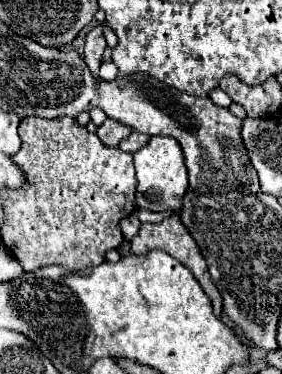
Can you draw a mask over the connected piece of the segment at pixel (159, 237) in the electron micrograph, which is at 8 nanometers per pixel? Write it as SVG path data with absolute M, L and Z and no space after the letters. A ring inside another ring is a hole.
M174 213L174 215L168 217L168 219L164 219L164 221L158 223L158 225L142 223L140 231L132 237L130 247L132 247L132 253L134 253L134 255L144 255L144 253L148 253L148 251L152 251L152 249L162 249L162 251L166 251L168 255L172 255L174 259L178 259L180 263L184 263L184 265L194 273L194 277L200 281L200 285L202 285L202 289L206 291L206 295L212 299L214 313L216 313L216 315L222 313L222 297L220 297L220 291L216 289L216 285L212 285L212 279L210 279L210 273L208 273L206 261L204 261L204 257L202 257L202 253L200 253L200 249L198 249L198 245L196 245L196 241L194 241L194 237L188 233L188 229L184 227L184 223L180 221L180 215L178 215L178 213Z

